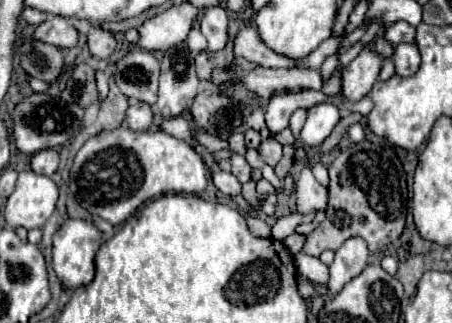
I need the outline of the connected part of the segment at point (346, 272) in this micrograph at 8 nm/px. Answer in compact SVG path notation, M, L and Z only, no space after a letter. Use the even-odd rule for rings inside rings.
M349 238L341 244L339 250L335 250L335 260L329 266L331 278L327 282L329 292L337 294L343 290L343 286L361 274L361 270L367 266L369 250L367 242L363 238Z

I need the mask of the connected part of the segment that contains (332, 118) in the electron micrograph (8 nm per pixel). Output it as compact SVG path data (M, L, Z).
M315 104L307 108L307 120L301 130L301 138L313 148L321 146L323 140L331 134L335 124L339 122L339 108L333 104Z

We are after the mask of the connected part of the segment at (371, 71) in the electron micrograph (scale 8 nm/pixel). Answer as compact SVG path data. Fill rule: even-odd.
M363 48L361 54L343 70L341 94L353 102L369 94L375 80L379 78L381 64L383 64L383 58L375 50Z

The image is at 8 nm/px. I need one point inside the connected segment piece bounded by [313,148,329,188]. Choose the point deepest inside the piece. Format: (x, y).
(321, 173)

